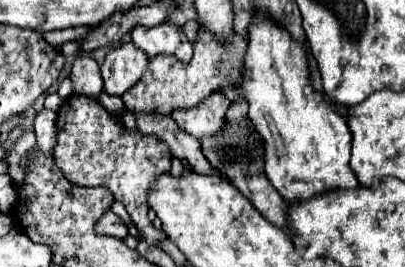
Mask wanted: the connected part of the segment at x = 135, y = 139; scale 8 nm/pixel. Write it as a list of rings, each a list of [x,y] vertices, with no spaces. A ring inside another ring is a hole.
[[[73,92],[63,100],[57,112],[57,144],[53,148],[53,158],[71,184],[111,188],[115,200],[125,204],[131,220],[149,244],[157,246],[165,240],[165,232],[155,230],[147,218],[149,186],[157,176],[171,170],[171,154],[161,138],[141,134],[137,128],[127,130],[117,116],[101,106],[101,102]]]

